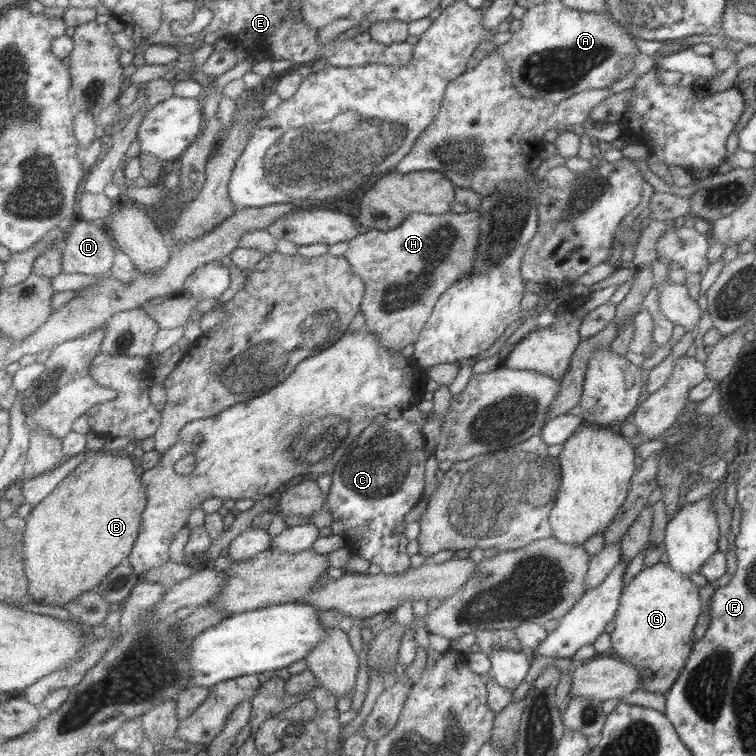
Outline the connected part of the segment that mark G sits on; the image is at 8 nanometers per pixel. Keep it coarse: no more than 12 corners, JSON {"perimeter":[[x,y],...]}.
{"perimeter":[[660,561],[619,596],[611,649],[665,696],[693,649],[696,586]]}

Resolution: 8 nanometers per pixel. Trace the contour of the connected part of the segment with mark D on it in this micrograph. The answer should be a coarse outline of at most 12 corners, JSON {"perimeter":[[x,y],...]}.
{"perimeter":[[75,219],[63,270],[104,274],[118,245],[100,221]]}

